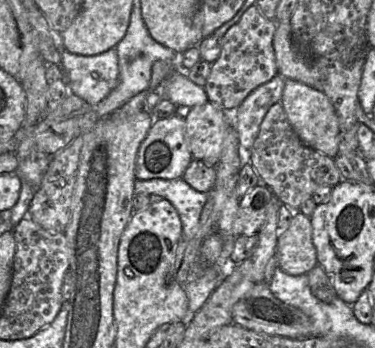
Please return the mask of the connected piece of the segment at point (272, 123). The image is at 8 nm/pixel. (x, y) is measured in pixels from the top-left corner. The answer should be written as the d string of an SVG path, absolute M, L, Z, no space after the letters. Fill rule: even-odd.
M281 102L272 105L265 115L259 134L251 148L250 163L257 172L257 175L261 177L266 186L273 191L281 203L293 210L299 210L302 203L312 197L318 188L336 186L342 180L334 158L308 147L300 140L290 124Z

